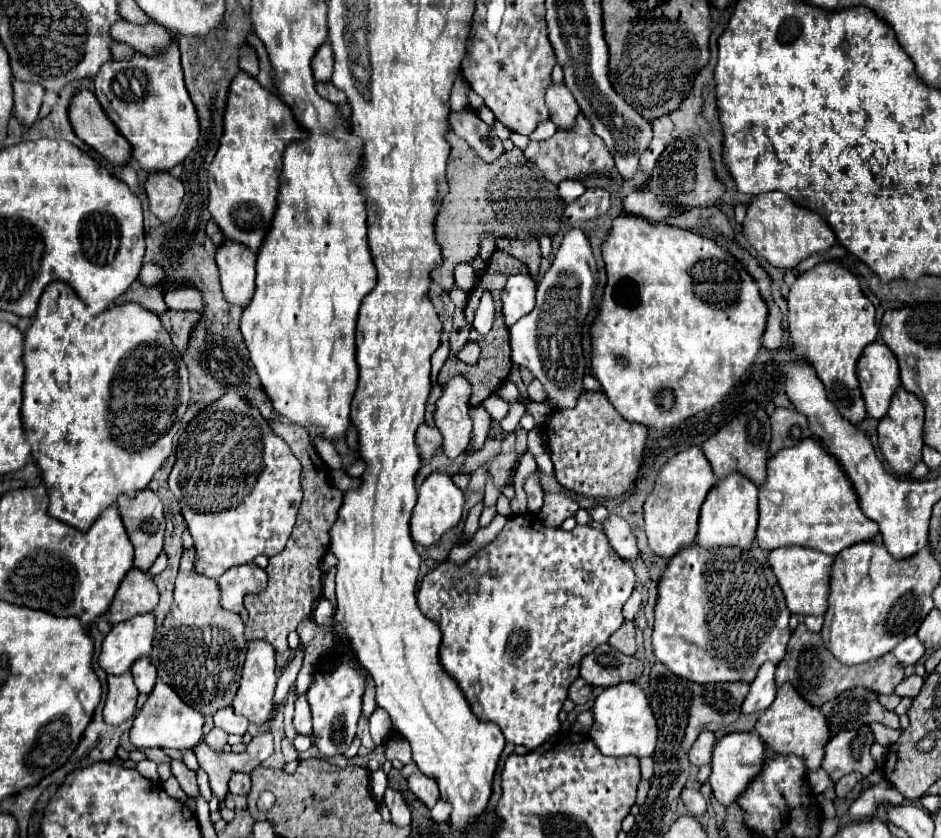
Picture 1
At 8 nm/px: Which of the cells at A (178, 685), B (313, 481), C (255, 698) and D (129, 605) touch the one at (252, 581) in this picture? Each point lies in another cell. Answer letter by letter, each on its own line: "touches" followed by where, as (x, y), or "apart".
A: touches (220, 599)
B: touches (259, 592)
C: apart
D: apart

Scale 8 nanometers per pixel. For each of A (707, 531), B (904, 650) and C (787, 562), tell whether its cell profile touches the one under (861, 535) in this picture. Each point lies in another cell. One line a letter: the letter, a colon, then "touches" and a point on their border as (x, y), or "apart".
A: touches (758, 513)
B: apart
C: touches (803, 548)

